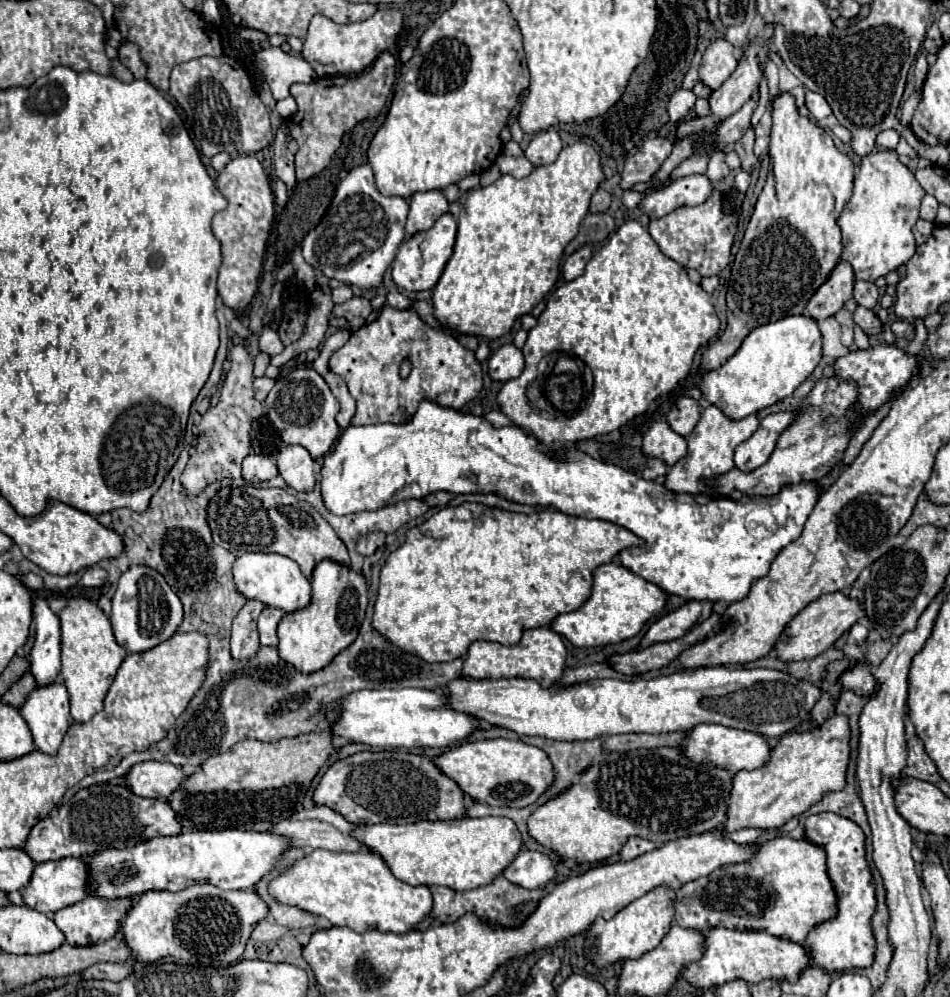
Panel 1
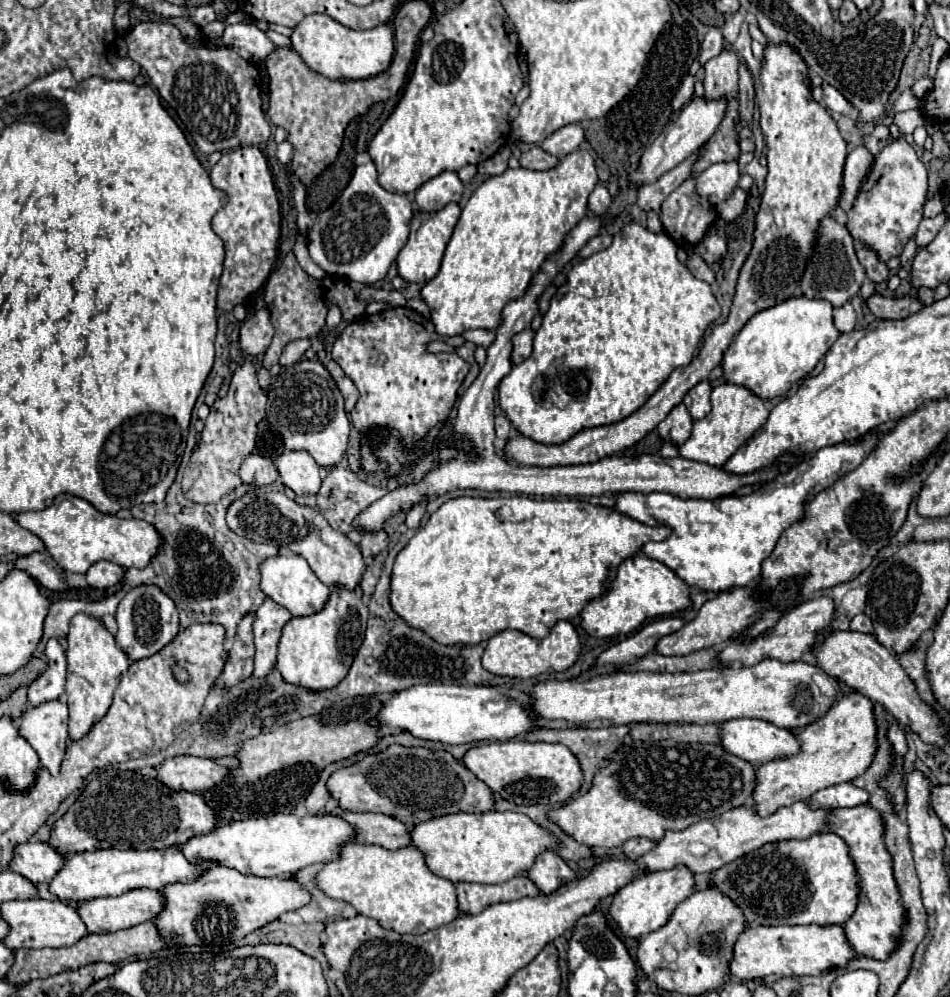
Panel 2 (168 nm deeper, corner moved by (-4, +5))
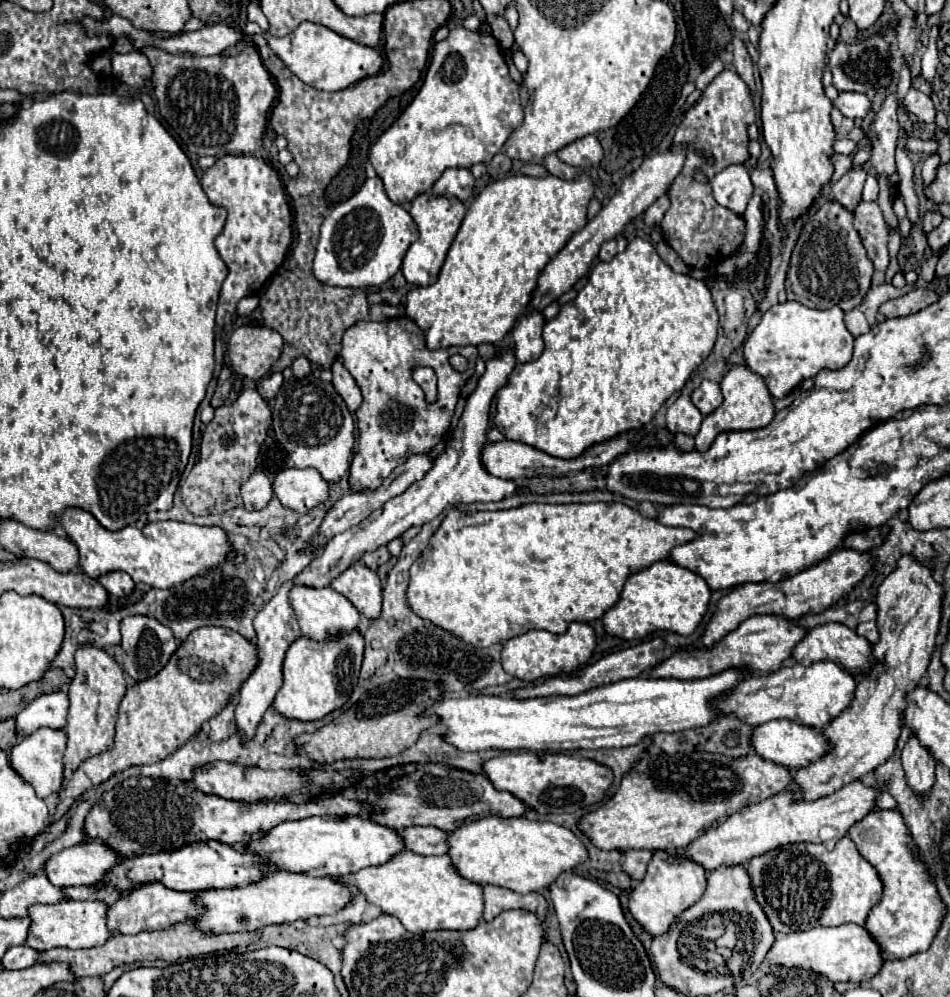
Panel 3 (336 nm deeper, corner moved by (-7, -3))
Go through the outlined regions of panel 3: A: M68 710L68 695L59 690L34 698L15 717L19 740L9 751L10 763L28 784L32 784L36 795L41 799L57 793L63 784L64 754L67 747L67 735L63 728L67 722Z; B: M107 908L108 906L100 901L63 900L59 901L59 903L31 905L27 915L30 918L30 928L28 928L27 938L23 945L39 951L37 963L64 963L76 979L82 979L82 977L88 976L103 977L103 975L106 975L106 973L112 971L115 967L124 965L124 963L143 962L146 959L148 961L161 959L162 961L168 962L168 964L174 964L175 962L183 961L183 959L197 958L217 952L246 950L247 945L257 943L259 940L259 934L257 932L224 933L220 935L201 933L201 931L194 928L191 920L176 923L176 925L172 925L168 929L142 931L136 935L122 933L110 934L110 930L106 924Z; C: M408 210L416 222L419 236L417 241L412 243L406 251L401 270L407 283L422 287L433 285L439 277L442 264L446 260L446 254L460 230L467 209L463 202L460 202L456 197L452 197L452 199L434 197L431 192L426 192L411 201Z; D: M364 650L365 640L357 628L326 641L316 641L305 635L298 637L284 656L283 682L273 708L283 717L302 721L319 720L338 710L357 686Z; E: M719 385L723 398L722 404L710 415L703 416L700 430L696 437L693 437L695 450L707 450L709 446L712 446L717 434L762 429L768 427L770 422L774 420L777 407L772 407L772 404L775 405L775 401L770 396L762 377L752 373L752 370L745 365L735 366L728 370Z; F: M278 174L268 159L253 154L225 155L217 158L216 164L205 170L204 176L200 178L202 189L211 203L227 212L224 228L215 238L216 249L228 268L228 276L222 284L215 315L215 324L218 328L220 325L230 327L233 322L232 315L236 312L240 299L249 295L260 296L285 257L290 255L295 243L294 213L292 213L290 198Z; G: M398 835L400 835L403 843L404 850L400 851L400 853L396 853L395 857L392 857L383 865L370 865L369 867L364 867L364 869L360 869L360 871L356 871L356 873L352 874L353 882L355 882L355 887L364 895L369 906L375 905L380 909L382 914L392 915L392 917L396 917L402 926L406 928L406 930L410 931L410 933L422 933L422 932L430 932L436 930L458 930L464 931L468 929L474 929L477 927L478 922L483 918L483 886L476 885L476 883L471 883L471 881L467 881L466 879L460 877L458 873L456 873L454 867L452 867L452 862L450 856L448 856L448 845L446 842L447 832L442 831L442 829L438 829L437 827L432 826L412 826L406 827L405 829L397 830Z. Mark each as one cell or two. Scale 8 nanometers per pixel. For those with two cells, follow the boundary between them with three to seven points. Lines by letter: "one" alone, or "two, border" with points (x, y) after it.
A: two, border (62, 729), (43, 726), (27, 735), (19, 736)
B: two, border (111, 934), (103, 943), (97, 946), (74, 949), (58, 946), (39, 952)
C: one
D: one
E: one
F: one
G: two, border (405, 848), (418, 854), (446, 854)

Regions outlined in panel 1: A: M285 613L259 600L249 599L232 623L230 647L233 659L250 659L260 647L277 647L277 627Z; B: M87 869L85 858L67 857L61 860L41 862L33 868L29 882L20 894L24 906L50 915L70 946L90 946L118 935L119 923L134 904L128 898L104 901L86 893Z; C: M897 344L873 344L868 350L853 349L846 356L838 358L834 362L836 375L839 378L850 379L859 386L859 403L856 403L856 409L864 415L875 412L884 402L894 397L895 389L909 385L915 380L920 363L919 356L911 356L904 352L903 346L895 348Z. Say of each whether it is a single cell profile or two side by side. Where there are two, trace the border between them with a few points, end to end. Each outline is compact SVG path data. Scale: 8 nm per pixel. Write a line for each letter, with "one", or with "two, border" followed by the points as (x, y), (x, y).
A: two, border (266, 606), (257, 618), (257, 632), (259, 634), (259, 643), (262, 646)
B: two, border (88, 895), (79, 901), (57, 909), (50, 915)
C: one

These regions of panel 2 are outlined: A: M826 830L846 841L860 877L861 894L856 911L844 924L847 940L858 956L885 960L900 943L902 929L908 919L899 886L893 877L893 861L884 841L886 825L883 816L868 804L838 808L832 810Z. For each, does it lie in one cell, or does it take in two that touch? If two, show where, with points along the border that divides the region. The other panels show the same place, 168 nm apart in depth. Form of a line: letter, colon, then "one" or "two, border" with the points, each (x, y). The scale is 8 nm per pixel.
A: one

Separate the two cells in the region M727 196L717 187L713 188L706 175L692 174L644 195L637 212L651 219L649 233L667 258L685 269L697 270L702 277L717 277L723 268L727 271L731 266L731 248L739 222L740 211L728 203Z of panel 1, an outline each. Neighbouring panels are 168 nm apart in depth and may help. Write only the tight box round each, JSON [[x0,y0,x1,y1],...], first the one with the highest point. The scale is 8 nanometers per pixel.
[[637,174,712,221],[648,187,740,277]]

